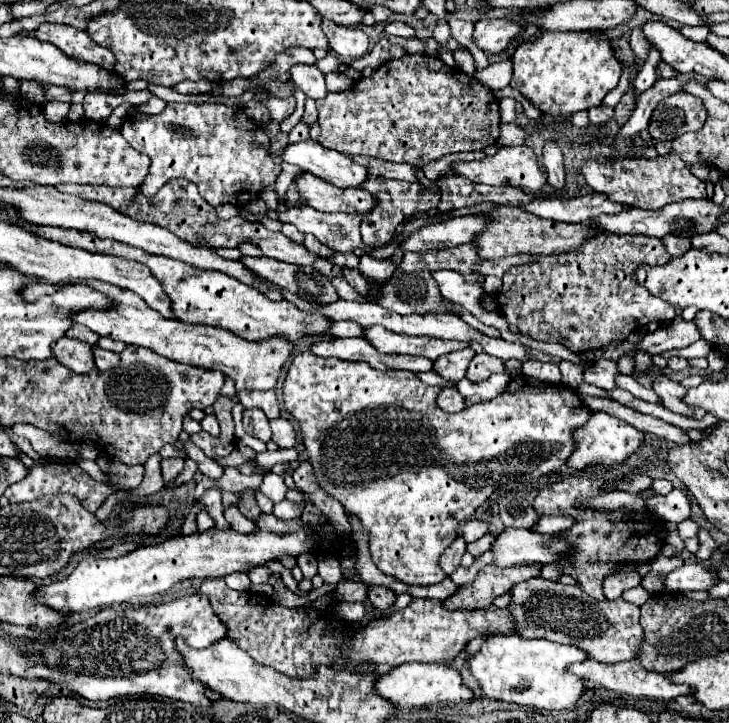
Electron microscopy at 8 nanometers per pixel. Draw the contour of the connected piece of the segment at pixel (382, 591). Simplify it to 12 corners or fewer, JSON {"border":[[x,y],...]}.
{"border":[[384,586],[368,587],[372,606],[388,610],[396,594]]}

